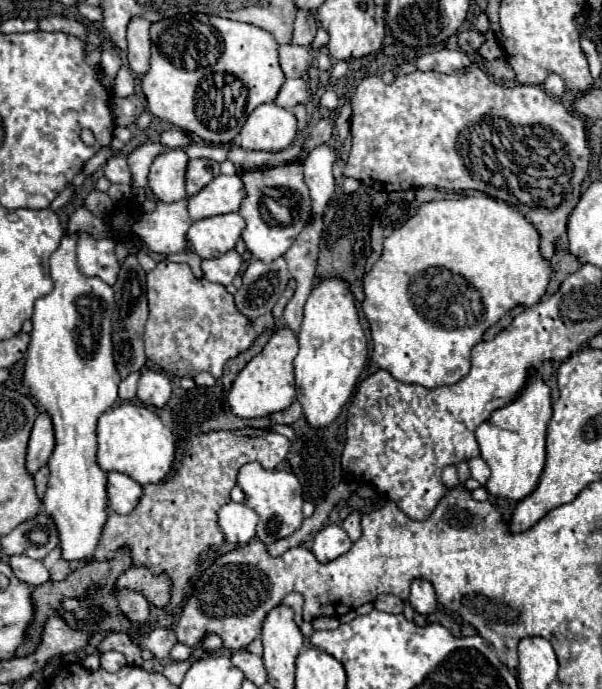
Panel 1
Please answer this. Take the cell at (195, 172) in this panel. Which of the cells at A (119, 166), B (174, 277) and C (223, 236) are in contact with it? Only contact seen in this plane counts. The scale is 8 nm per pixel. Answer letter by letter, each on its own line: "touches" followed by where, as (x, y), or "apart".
A: apart
B: apart
C: apart

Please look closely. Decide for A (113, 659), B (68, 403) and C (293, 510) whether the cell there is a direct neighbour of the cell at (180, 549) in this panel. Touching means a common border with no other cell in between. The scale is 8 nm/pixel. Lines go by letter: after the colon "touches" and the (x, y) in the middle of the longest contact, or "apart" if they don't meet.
A: apart
B: touches (102, 535)
C: touches (253, 462)

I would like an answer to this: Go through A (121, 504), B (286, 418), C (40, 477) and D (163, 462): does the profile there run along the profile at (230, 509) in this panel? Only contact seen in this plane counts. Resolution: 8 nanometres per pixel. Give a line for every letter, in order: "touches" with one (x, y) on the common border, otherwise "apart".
A: apart
B: apart
C: apart
D: apart

